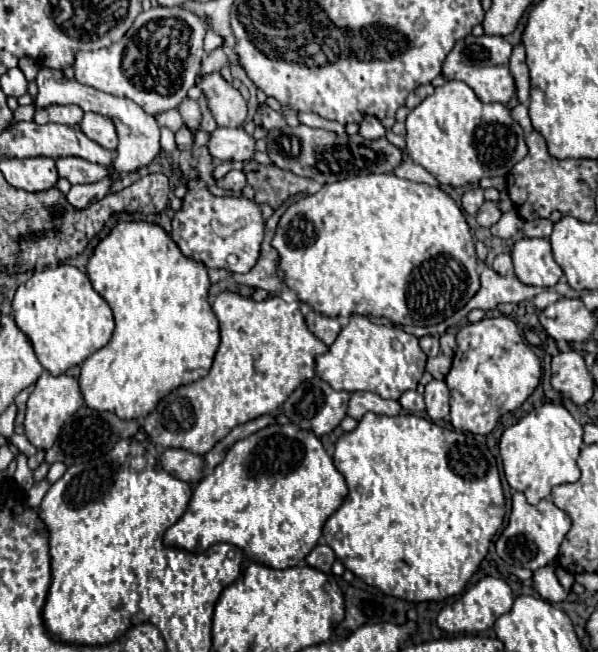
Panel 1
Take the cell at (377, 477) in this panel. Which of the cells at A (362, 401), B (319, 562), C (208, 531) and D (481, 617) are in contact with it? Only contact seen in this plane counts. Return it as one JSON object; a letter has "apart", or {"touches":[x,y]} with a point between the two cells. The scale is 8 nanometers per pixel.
{"A":{"touches":[380,414]},"B":{"touches":[330,547]},"C":{"touches":[343,500]},"D":{"touches":[462,592]}}

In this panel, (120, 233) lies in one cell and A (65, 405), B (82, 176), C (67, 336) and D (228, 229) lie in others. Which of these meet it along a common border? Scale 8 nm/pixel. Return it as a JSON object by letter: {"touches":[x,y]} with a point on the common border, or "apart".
{"A":{"touches":[81,390]},"B":"apart","C":{"touches":[112,314]},"D":{"touches":[187,255]}}

